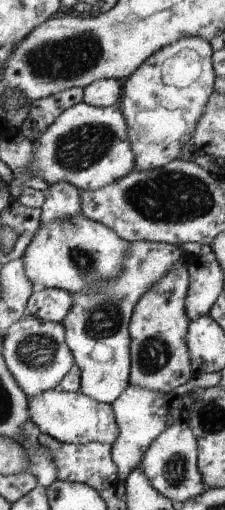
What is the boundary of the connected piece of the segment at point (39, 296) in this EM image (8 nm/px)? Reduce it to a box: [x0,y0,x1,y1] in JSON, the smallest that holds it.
[28,287,74,323]

